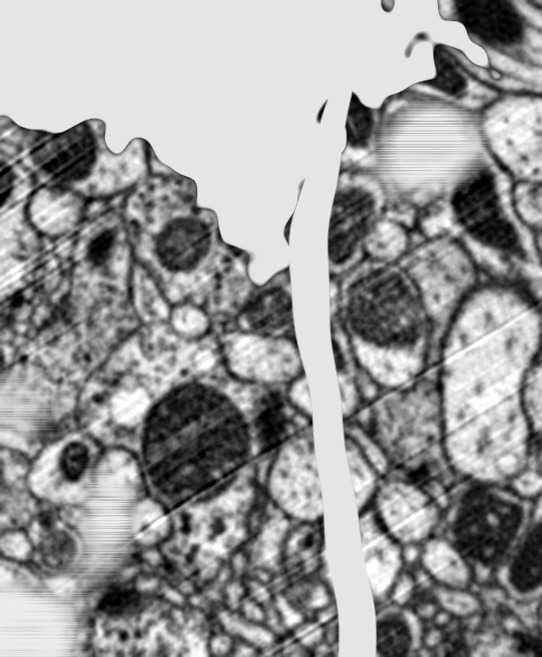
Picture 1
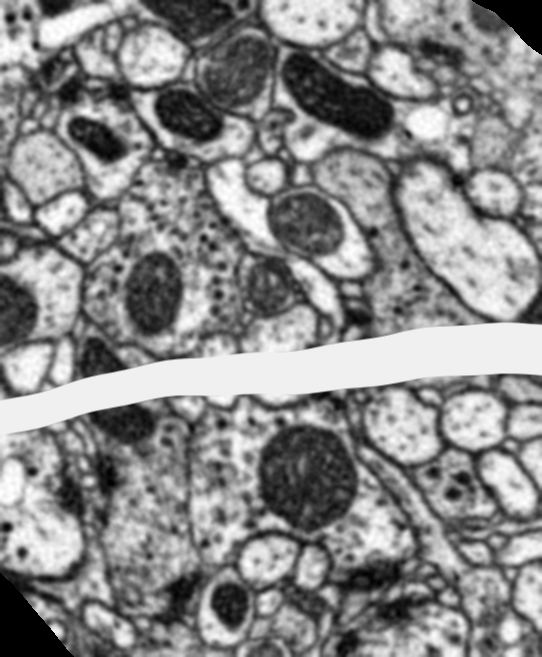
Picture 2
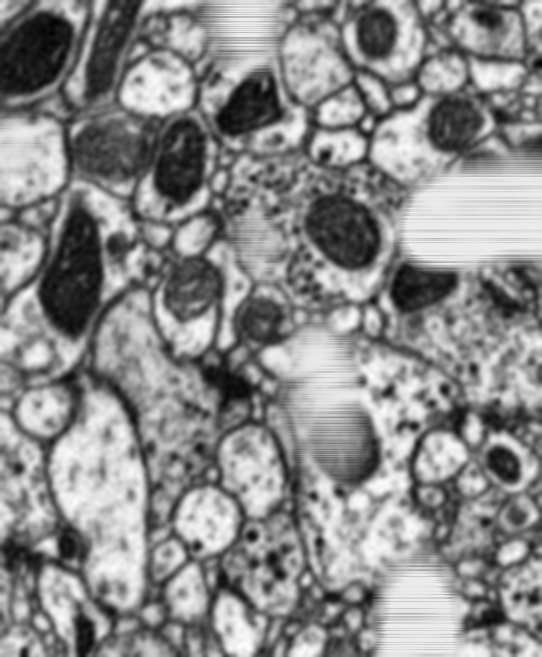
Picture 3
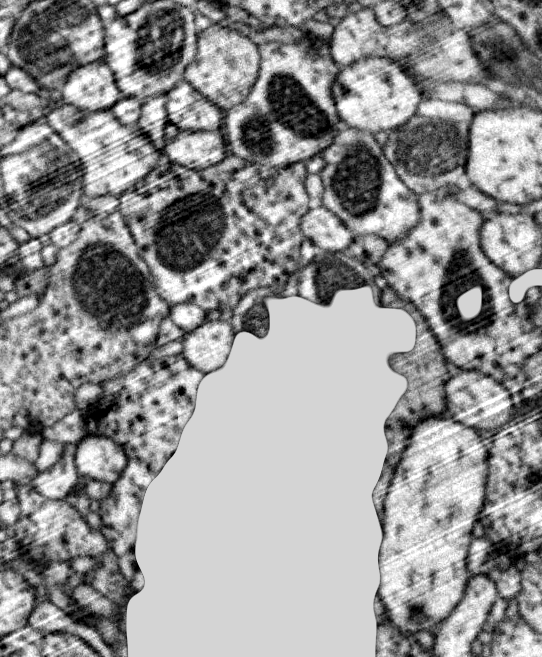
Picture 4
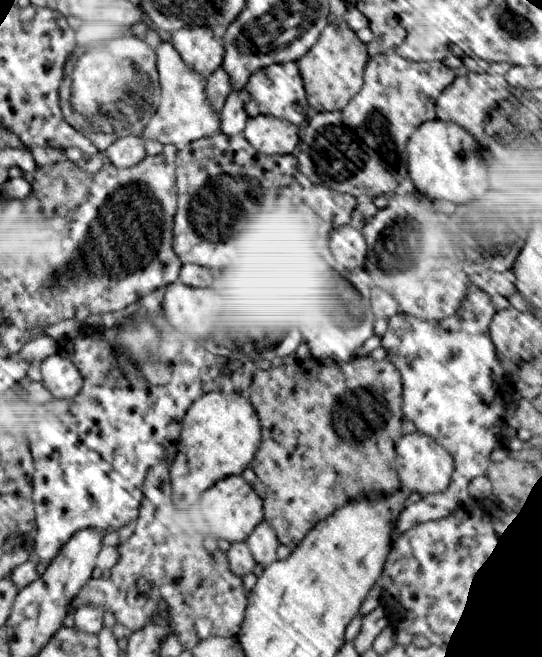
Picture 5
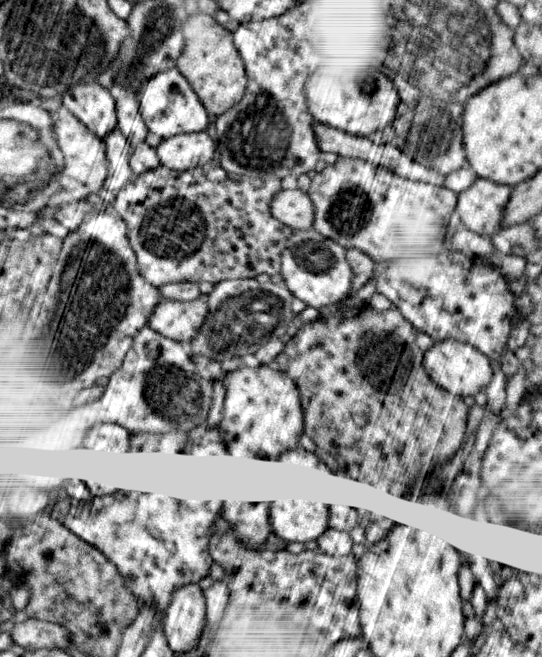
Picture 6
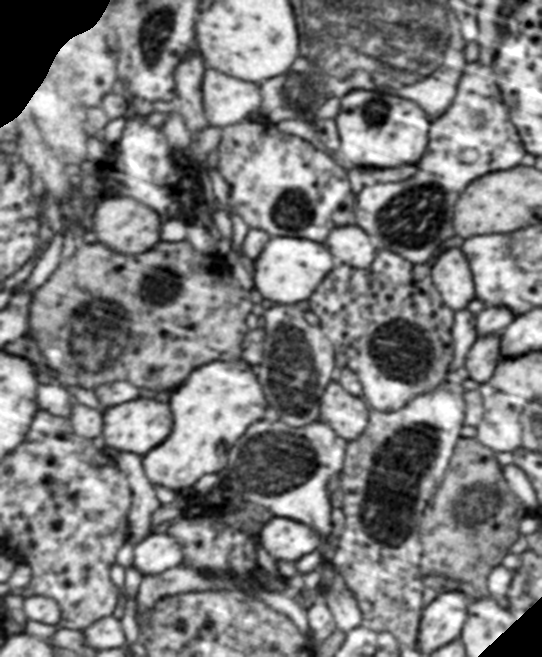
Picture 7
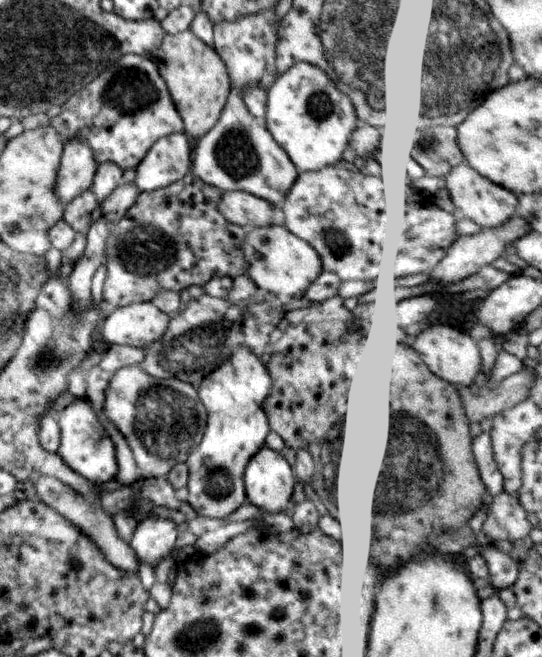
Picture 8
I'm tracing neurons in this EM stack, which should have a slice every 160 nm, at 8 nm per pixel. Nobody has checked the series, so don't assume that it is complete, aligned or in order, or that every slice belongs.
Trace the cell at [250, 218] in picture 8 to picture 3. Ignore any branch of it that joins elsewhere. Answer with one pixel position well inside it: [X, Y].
[190, 239]

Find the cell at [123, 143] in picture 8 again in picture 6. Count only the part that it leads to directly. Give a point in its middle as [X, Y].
[169, 106]

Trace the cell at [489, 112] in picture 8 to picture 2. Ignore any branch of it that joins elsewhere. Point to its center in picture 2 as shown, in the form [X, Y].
[316, 1]

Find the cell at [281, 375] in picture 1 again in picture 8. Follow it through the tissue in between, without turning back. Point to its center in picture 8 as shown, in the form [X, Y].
[137, 326]

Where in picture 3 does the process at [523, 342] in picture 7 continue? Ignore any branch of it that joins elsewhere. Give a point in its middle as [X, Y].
[446, 72]

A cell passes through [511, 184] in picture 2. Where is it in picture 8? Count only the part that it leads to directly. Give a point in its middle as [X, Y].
[451, 355]

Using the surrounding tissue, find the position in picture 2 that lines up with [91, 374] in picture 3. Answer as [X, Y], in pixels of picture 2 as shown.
[420, 204]

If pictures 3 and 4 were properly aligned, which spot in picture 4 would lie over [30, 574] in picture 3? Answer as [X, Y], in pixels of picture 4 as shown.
[511, 574]

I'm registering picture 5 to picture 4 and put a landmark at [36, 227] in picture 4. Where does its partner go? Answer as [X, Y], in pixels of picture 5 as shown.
[100, 138]

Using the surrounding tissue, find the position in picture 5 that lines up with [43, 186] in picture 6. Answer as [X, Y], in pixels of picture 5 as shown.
[113, 120]

